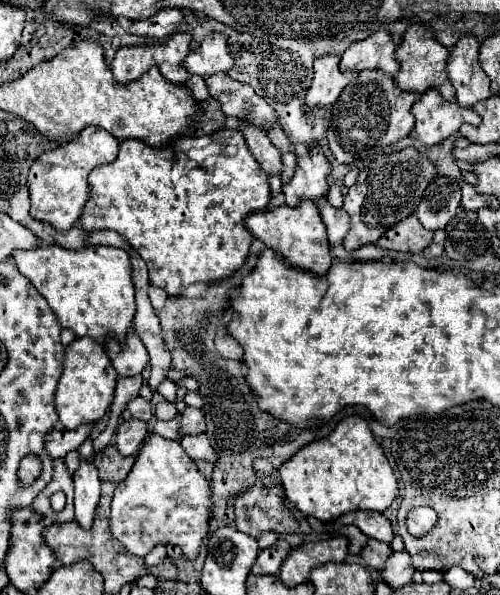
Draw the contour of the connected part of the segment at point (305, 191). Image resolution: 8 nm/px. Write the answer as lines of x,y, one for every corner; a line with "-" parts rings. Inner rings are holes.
318,147
308,155
298,157
298,167
292,181
282,187
286,205
298,207
304,199
320,201
326,197
330,193
330,173
332,165

